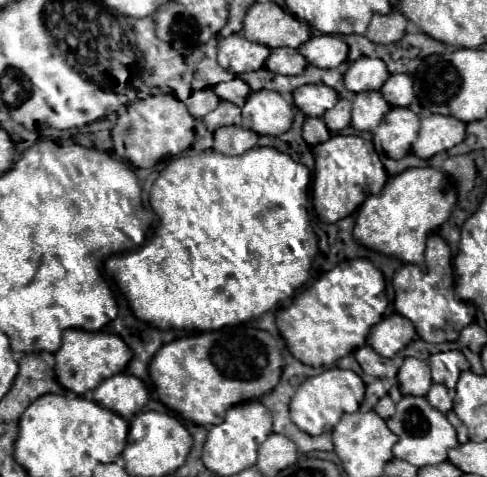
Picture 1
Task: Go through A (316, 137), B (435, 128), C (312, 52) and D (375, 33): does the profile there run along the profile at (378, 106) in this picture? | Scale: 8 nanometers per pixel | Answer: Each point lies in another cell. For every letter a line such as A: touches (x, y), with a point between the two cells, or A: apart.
A: apart
B: apart
C: apart
D: apart

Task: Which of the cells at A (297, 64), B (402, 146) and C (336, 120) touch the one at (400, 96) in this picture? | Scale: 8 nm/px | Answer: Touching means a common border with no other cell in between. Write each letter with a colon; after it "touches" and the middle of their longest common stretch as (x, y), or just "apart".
A: apart
B: touches (399, 106)
C: apart

